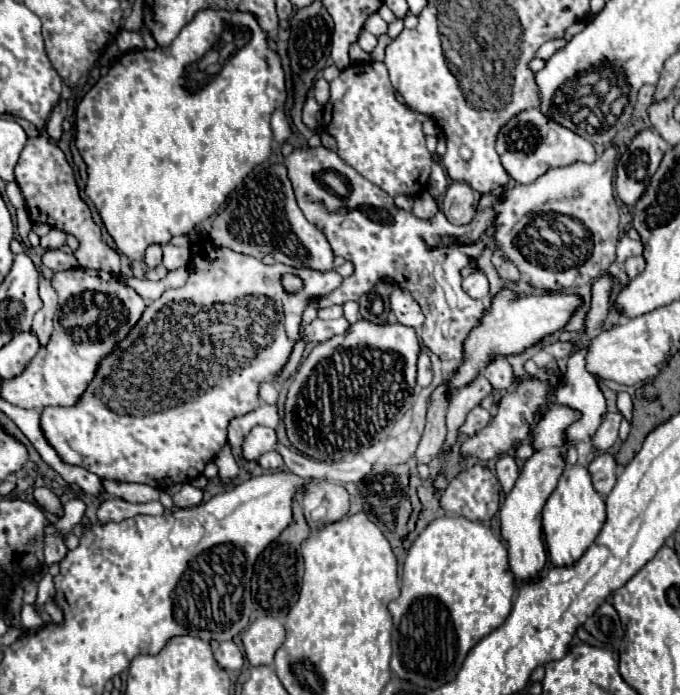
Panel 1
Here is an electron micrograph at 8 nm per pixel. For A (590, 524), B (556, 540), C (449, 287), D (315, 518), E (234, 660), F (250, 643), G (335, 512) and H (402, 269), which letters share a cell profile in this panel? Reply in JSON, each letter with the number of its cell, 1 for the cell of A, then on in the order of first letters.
{"A":1,"B":1,"C":2,"D":3,"E":4,"F":5,"G":3,"H":2}

